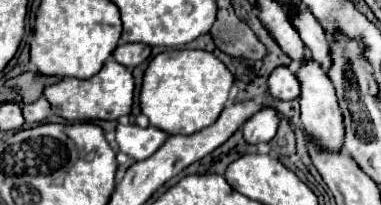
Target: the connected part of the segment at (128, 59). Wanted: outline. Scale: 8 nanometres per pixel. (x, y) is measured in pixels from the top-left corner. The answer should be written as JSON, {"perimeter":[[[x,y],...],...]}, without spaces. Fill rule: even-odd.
{"perimeter":[[[122,43],[112,53],[112,59],[118,61],[120,65],[128,67],[128,69],[134,69],[142,61],[146,61],[148,55],[150,55],[150,47],[144,45],[144,43]]]}

